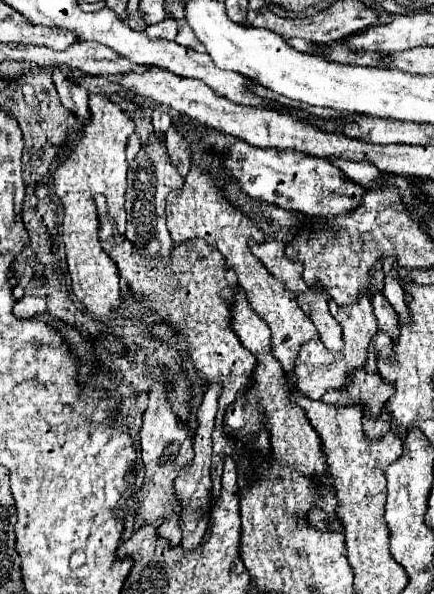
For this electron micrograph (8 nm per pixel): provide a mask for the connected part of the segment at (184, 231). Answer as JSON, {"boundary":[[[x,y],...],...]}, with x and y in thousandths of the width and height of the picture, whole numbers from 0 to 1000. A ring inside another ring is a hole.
{"boundary":[[[440,281],[426,311],[412,325],[394,325],[385,332],[385,386],[403,412],[431,409],[445,402],[468,402],[482,416],[500,419],[514,429],[518,449],[537,453],[551,470],[551,483],[569,497],[574,517],[620,547],[624,554],[624,591],[634,604],[647,611],[657,628],[680,625],[684,598],[694,594],[694,584],[707,574],[735,571],[730,554],[721,540],[684,517],[680,497],[661,487],[652,487],[647,476],[638,476],[634,466],[615,460],[606,443],[578,426],[574,419],[574,402],[578,402],[578,386],[574,375],[565,372],[565,362],[532,348],[509,328],[495,311],[495,305],[472,295],[459,281]]]}

